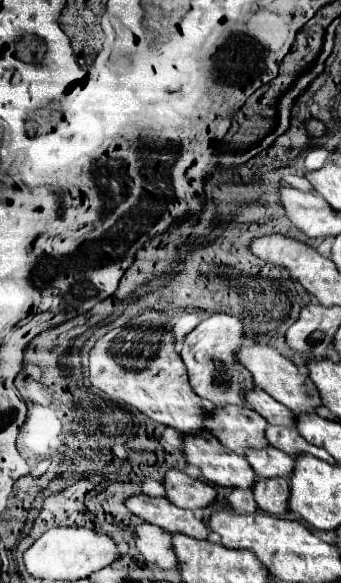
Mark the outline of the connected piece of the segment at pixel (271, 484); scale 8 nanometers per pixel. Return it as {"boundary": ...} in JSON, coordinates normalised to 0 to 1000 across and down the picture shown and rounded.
{"boundary":[[[754,818],[742,832],[742,849],[754,866],[795,883],[836,883],[848,856],[848,825],[836,818]]]}

